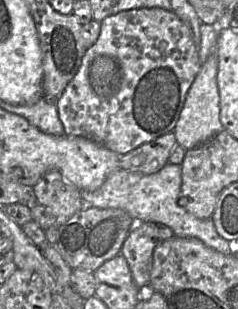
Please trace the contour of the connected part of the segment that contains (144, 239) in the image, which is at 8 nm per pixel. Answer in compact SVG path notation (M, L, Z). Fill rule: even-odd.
M134 222L134 227L127 235L120 251L120 254L128 263L133 280L139 289L148 288L150 283L153 253L156 246L159 244L157 228L155 224L156 223L152 222Z

